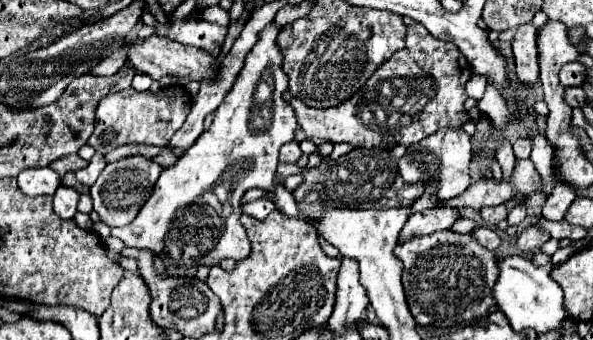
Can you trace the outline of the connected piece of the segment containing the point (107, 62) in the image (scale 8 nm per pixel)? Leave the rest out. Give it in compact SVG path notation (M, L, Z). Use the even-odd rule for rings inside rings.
M120 49L120 51L112 53L110 57L106 57L104 61L100 61L92 69L92 75L114 75L124 63L126 63L126 49Z

